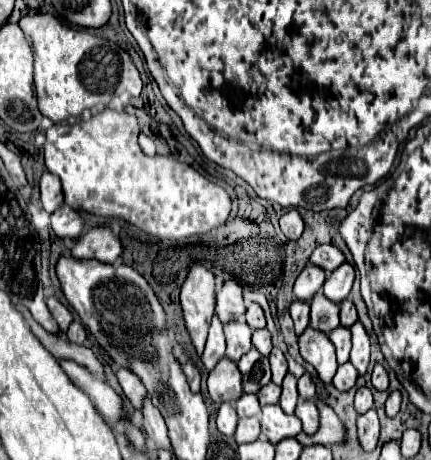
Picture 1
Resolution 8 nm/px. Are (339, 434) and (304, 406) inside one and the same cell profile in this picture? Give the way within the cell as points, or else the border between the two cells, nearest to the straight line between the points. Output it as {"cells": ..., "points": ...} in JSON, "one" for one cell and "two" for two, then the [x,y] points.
{"cells":"two","points":[[302,431],[305,432],[305,434],[313,435],[319,429],[320,414],[319,409],[316,405],[316,401]]}

